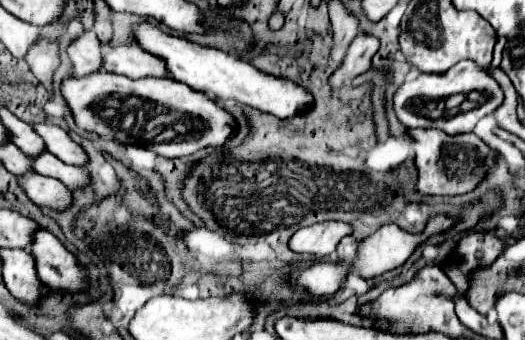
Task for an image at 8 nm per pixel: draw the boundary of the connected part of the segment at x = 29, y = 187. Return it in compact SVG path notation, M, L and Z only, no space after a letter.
M26 173L16 179L20 183L20 189L24 189L26 195L32 199L32 203L36 205L46 205L50 209L62 211L72 201L68 187L52 177L44 177L38 173Z

